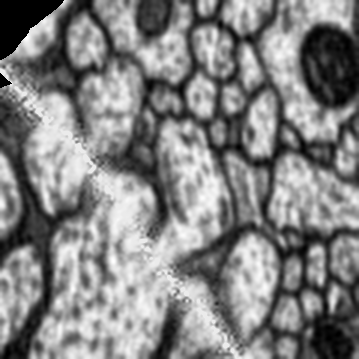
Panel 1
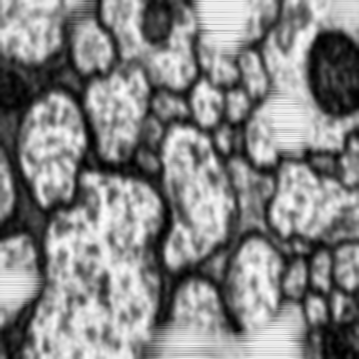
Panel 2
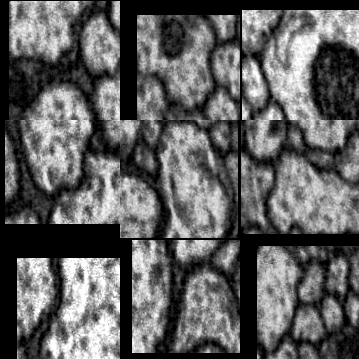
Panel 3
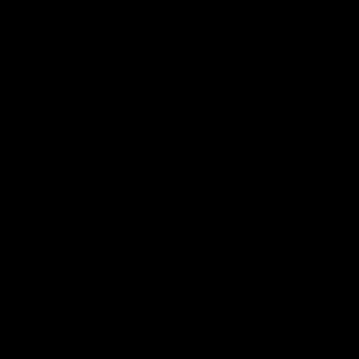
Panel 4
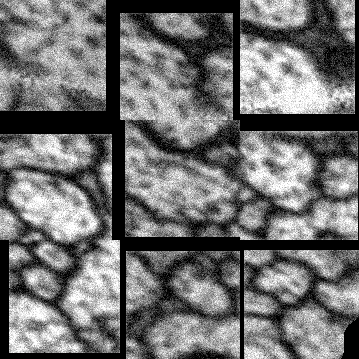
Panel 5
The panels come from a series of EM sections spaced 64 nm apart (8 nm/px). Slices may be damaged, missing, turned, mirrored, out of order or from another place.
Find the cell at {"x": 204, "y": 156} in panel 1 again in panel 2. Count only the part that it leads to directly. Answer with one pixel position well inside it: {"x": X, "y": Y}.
{"x": 201, "y": 203}

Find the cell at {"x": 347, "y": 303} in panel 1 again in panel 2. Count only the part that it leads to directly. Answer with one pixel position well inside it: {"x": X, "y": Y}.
{"x": 344, "y": 310}

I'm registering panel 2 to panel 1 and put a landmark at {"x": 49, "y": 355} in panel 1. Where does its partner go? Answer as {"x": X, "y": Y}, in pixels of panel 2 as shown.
{"x": 44, "y": 347}

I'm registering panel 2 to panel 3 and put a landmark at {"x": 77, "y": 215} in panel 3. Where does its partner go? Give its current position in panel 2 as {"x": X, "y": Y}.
{"x": 72, "y": 231}

